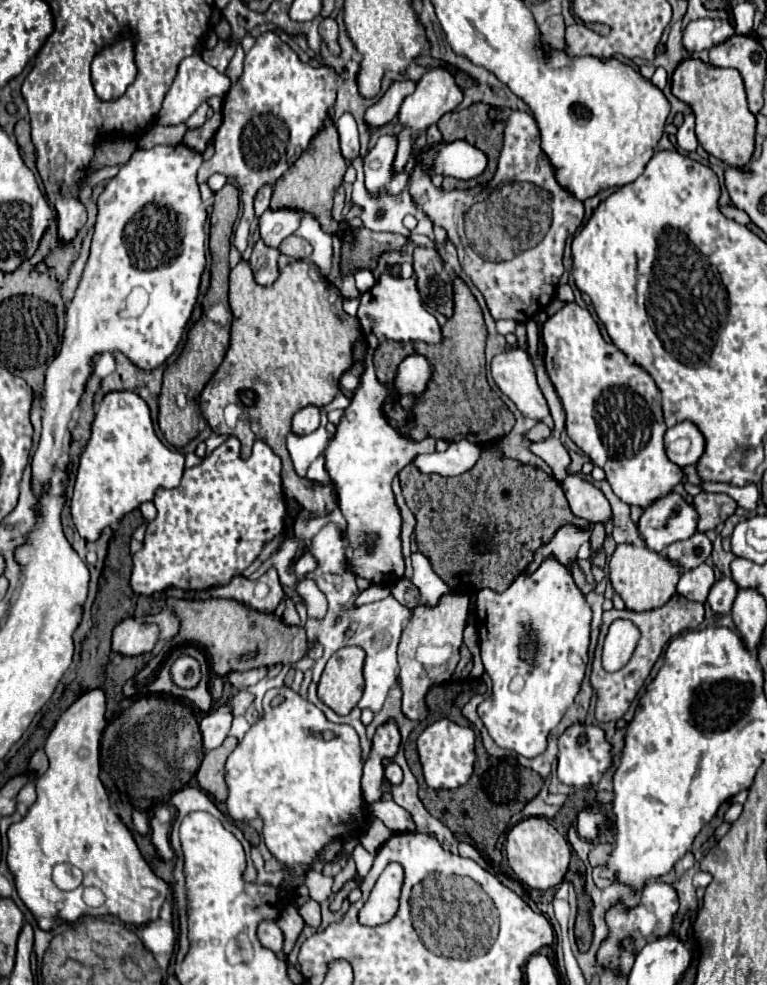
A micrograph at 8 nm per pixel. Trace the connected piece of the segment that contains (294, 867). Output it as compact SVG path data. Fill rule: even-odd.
M282 687L282 689L270 689L264 697L264 711L266 715L262 719L258 719L250 731L244 735L244 739L238 743L238 747L230 753L228 761L226 761L226 783L228 783L228 799L226 799L226 805L228 805L228 813L232 819L236 821L250 821L254 817L262 817L264 821L264 839L266 839L266 847L270 849L270 853L280 861L284 863L290 871L294 871L296 875L302 875L306 865L310 865L314 859L316 859L316 853L332 839L336 837L344 837L348 835L350 831L354 831L356 835L360 835L364 829L366 829L366 819L362 815L362 789L360 789L360 777L362 777L362 759L360 759L360 743L358 743L358 735L356 731L350 727L350 725L336 725L336 723L330 723L324 713L310 705L310 703L302 703L300 695L294 693L290 687ZM282 695L284 701L280 705L272 705L272 699ZM312 731L334 731L334 739L330 741L324 741L320 737L314 737Z

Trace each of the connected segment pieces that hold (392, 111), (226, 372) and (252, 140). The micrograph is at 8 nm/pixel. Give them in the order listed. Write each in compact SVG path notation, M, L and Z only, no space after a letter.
M410 79L392 81L388 91L372 107L368 107L366 123L370 123L372 127L380 127L380 125L392 121L402 105L402 101L404 101L404 97L414 93L414 89L416 89L416 83Z
M240 261L232 271L230 271L230 309L232 309L232 337L230 337L230 347L228 353L218 367L218 371L212 375L208 385L200 394L200 409L202 415L206 417L208 425L212 427L214 433L224 433L224 435L234 435L242 443L242 457L250 457L252 449L252 431L246 423L240 423L236 429L230 429L224 423L224 407L228 403L242 405L248 415L258 417L262 425L262 439L272 447L272 451L282 459L282 489L286 497L296 499L306 511L310 511L314 517L324 517L330 515L332 509L336 509L336 493L334 487L330 485L320 485L320 487L306 487L308 479L298 477L294 473L290 453L286 449L286 435L290 433L290 421L292 415L306 407L306 405L316 405L322 407L334 399L334 395L340 391L338 381L342 373L352 365L352 345L360 337L360 325L356 317L350 317L342 311L342 295L336 285L326 281L320 271L310 263L310 261L292 261L282 273L280 279L270 285L262 287L254 281L252 269L248 261Z
M272 31L262 33L254 47L246 53L244 57L244 71L238 79L238 83L226 93L224 105L222 105L222 125L218 127L214 135L214 157L210 161L204 161L202 167L198 169L198 183L208 181L212 173L222 173L230 177L232 181L238 183L240 193L242 193L242 216L240 223L234 232L234 246L243 252L247 246L250 235L250 225L254 219L254 209L252 209L252 199L256 191L264 185L270 183L274 185L276 179L294 165L294 161L302 155L302 151L308 147L310 139L322 129L324 117L328 115L330 107L334 105L336 99L336 87L338 79L336 73L330 67L318 67L314 69L312 65L306 65L298 59L298 55L284 43L280 37Z

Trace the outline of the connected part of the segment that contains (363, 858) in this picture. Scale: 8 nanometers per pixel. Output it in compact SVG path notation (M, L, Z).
M358 844L352 852L352 857L356 863L356 873L363 879L373 865L374 855L368 853L361 844Z

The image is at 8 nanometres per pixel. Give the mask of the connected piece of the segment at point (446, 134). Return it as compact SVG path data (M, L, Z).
M474 103L470 105L468 109L462 109L462 111L452 111L452 113L446 113L442 115L442 119L438 121L438 129L442 133L442 137L446 141L454 141L454 139L466 139L470 141L474 147L482 149L488 157L488 167L486 171L478 177L478 183L488 183L494 173L496 173L496 167L498 167L498 157L500 157L500 151L502 151L502 133L504 133L504 121L496 121L488 115L490 109L498 109L498 107L492 107L488 103Z

